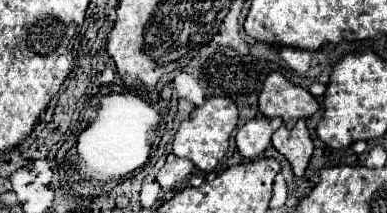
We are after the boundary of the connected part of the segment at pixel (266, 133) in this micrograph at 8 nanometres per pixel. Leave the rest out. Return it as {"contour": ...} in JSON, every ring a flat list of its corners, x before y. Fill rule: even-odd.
{"contour":[[256,116,256,118,248,120,236,134,238,152,244,158,260,156,270,146,270,138,280,124,282,124,280,118,270,120,270,118,264,118,264,116]]}

